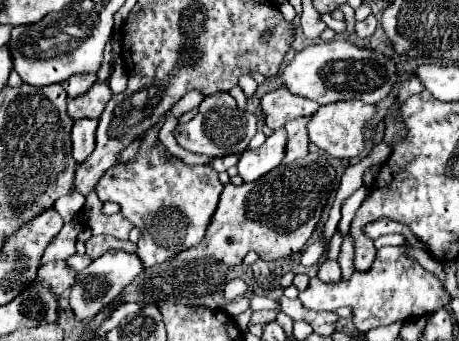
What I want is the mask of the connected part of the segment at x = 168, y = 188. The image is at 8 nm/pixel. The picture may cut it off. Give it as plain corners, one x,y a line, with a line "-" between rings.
159,119
143,133
135,161
109,167
95,187
101,201
119,203
121,213
141,229
137,255
145,267
169,261
179,251
199,245
205,239
223,191
223,183
213,167
187,165
167,151
157,137
163,121
165,119

